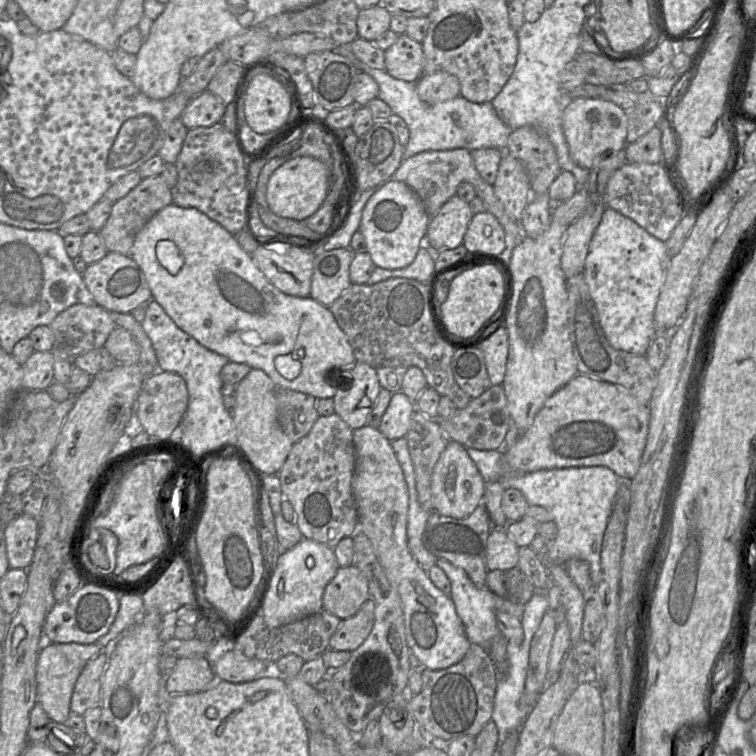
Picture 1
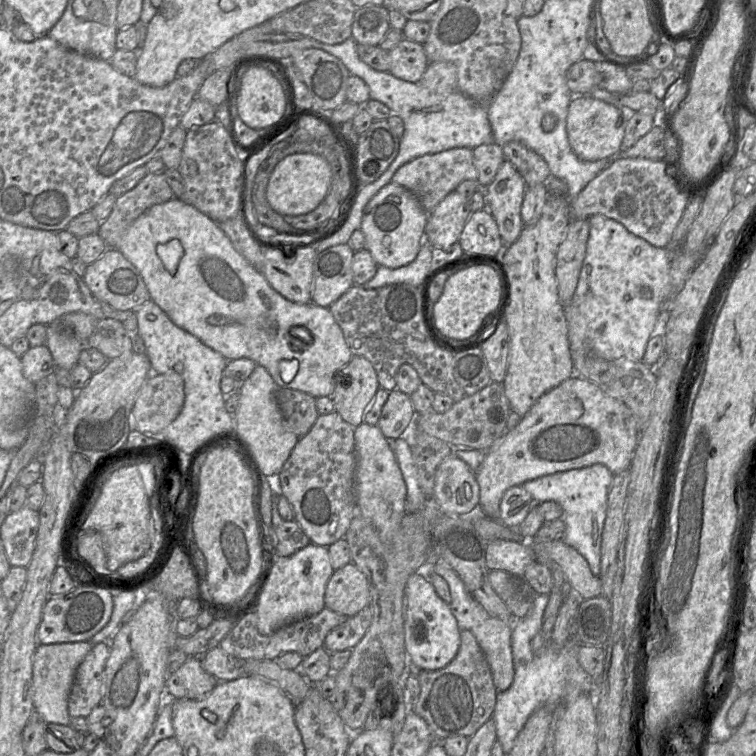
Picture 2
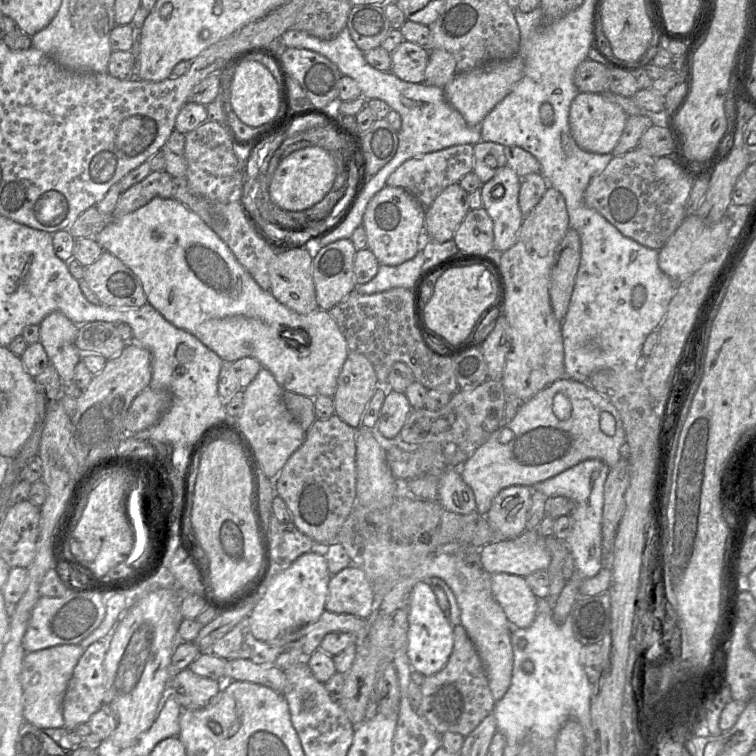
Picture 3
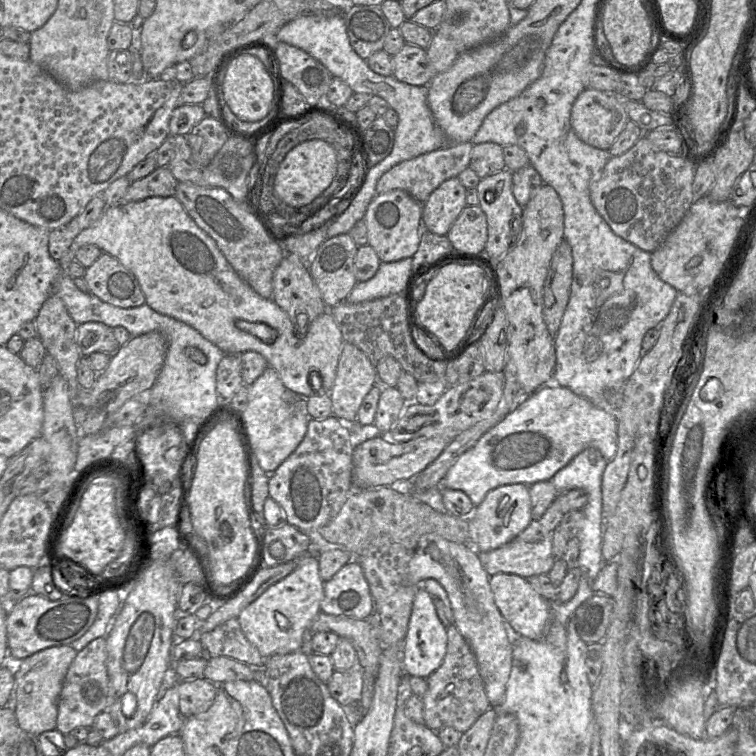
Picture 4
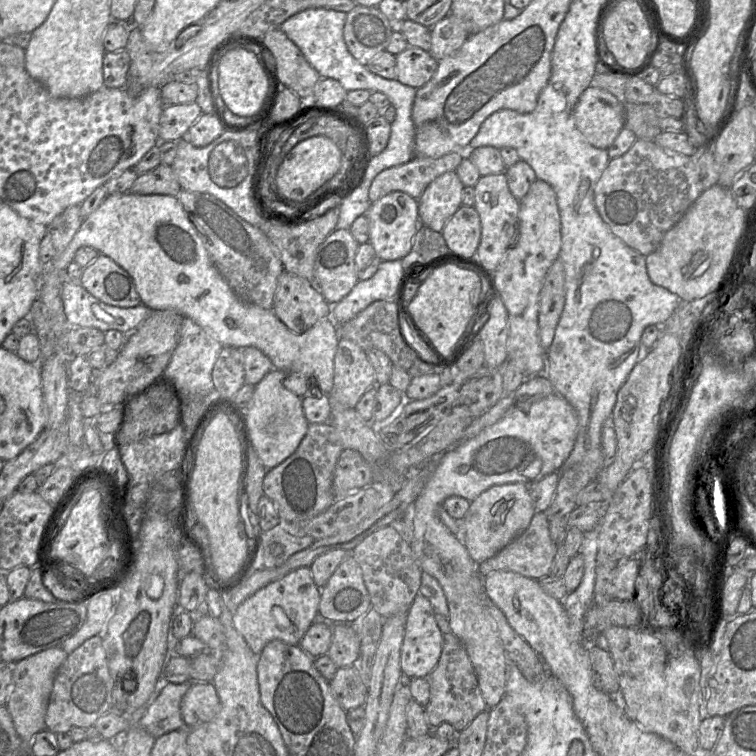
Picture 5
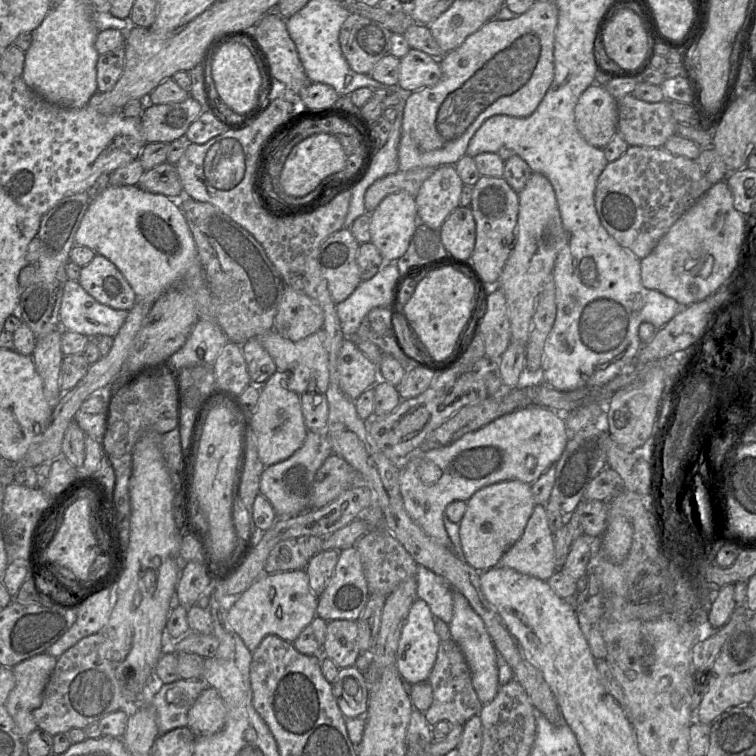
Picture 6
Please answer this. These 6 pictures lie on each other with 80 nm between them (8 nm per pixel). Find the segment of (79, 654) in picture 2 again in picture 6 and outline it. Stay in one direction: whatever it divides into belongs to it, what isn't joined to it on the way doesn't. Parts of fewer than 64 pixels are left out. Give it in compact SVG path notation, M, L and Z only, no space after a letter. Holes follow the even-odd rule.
M43 652L11 668L15 677L15 686L4 705L23 741L38 728L33 712L42 703L44 689L56 663L57 658Z

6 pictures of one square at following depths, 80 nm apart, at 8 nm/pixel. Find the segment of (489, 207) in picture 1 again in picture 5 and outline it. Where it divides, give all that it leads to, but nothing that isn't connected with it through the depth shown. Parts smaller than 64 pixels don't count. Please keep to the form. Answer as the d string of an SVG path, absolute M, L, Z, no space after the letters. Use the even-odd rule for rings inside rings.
M455 151L439 158L414 157L405 164L386 169L374 178L369 200L376 202L395 191L418 200L432 181L446 172L456 171L465 158L466 151Z

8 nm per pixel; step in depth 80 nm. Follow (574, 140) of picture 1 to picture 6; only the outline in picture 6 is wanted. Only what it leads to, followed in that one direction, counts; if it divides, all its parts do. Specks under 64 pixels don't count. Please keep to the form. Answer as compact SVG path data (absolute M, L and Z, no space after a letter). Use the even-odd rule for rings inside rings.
M594 83L579 97L574 109L576 127L590 145L604 148L618 132L617 100L604 88Z

